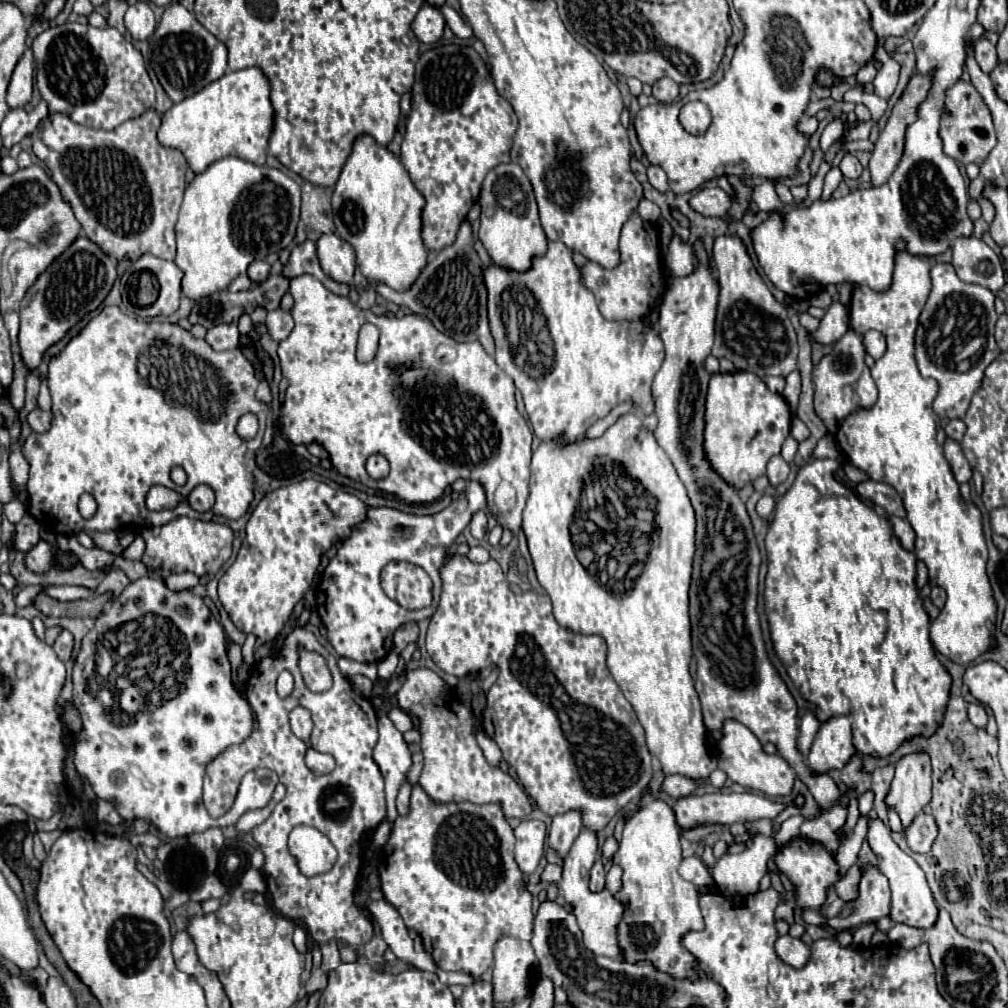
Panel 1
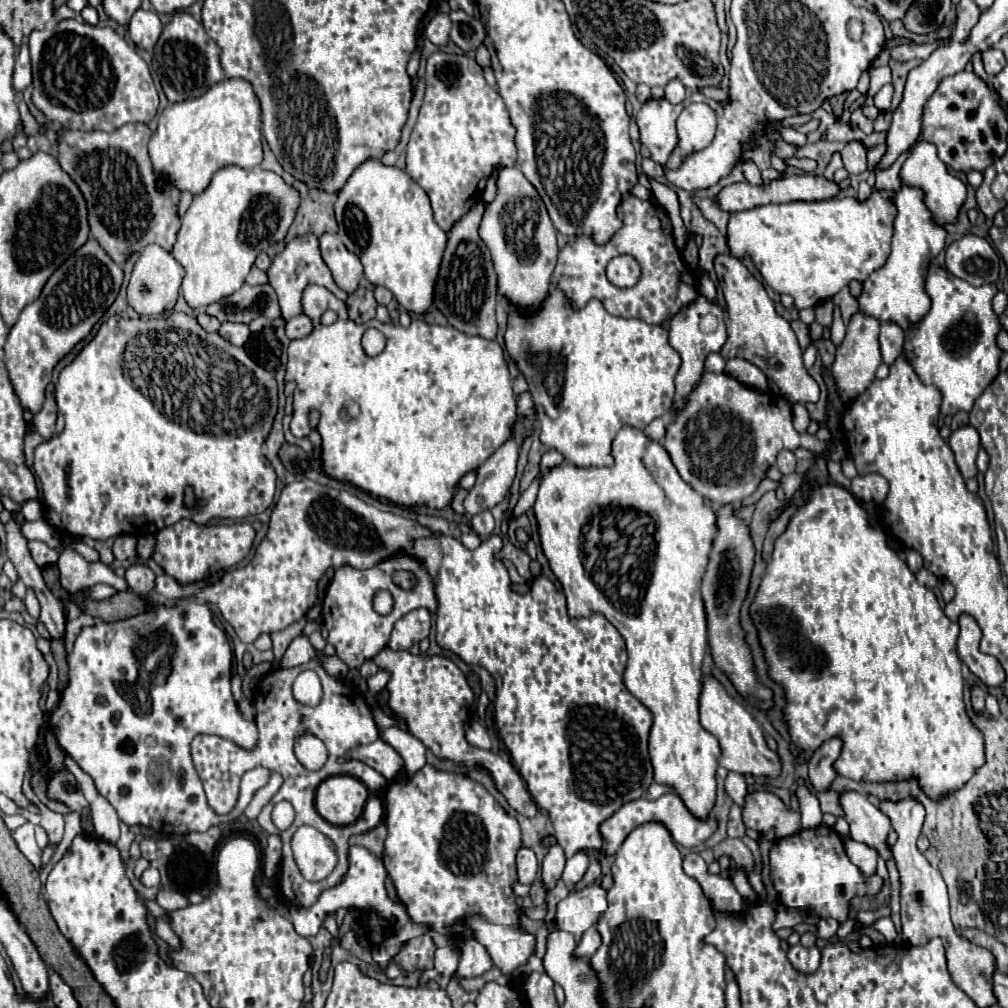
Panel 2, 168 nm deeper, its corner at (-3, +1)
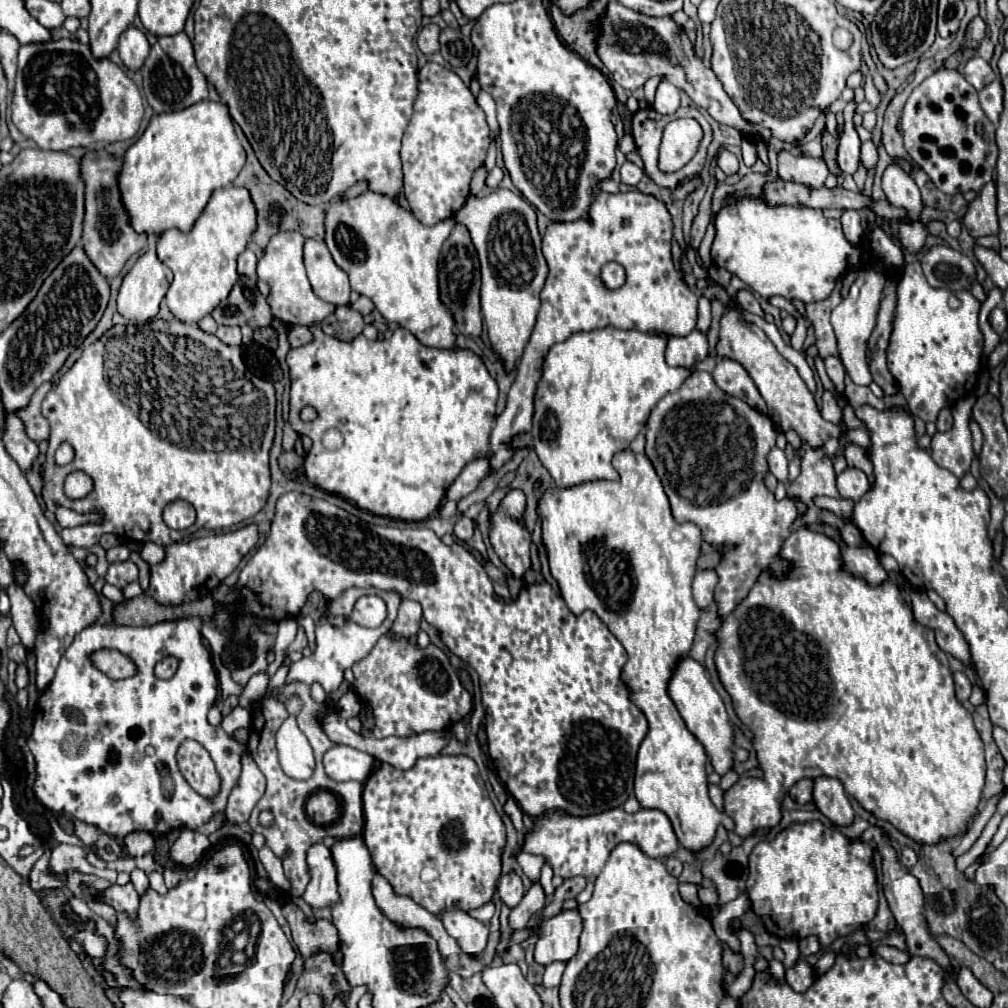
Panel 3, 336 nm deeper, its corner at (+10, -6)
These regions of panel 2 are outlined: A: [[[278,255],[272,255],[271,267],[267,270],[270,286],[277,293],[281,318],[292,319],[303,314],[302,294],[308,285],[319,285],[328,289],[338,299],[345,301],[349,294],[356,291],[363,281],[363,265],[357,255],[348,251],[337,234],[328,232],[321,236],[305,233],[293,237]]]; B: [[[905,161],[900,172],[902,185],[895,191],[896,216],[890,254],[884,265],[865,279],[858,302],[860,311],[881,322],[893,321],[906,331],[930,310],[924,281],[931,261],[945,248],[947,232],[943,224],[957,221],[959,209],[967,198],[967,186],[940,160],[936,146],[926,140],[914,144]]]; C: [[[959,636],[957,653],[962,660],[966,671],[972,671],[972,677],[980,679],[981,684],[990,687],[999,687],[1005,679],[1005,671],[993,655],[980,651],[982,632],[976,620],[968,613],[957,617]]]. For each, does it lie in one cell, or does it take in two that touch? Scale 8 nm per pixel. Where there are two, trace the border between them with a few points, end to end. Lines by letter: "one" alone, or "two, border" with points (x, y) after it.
A: two, border (319, 236), (318, 248), (323, 262), (331, 273), (333, 280), (348, 294)
B: two, border (902, 184), (905, 182), (916, 185), (924, 195), (926, 206), (942, 224)
C: one

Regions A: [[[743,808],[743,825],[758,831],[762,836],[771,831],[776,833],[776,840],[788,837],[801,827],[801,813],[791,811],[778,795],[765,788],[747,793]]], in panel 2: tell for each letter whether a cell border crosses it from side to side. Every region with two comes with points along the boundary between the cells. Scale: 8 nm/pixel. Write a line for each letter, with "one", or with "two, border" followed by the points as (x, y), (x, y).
A: one

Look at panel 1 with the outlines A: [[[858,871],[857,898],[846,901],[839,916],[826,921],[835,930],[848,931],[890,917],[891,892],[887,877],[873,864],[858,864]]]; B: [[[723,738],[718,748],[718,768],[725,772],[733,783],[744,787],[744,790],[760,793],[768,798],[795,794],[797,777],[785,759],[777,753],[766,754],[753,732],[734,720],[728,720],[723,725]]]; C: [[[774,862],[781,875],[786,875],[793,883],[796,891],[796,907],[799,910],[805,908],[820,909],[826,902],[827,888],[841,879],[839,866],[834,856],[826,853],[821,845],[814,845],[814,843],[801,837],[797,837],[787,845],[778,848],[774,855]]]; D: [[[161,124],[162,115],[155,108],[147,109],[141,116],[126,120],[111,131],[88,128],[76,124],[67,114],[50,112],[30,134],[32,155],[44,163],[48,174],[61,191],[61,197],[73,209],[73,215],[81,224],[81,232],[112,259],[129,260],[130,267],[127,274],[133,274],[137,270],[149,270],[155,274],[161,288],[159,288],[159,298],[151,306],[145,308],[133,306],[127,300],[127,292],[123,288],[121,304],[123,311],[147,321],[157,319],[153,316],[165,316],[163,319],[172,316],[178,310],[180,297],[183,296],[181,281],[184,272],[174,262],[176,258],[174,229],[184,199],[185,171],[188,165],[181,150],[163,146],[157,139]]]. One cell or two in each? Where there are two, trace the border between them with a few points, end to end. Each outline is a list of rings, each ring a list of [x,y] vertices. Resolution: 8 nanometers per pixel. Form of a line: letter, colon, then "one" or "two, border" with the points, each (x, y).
A: one
B: one
C: one
D: two, border (173, 261), (158, 257), (152, 253), (143, 253), (130, 263)

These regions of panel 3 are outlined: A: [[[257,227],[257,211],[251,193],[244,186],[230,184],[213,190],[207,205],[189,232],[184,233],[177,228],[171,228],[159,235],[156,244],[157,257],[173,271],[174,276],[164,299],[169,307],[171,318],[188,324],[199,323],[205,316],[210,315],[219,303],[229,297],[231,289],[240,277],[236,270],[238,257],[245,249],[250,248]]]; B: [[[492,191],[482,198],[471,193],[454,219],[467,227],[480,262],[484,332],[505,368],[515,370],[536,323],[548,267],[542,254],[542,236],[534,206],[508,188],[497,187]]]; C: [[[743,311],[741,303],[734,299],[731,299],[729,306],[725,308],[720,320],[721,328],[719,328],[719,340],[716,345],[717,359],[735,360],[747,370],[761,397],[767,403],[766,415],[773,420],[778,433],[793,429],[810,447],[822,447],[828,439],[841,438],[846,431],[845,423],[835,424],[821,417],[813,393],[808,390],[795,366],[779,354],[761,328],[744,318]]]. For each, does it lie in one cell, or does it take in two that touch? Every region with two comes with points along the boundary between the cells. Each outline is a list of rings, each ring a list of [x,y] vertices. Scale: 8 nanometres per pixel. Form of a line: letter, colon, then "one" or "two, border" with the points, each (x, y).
A: one
B: one
C: one

